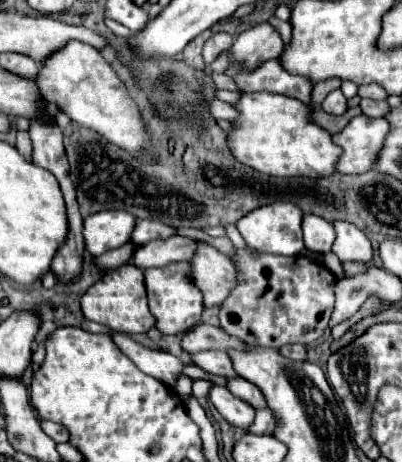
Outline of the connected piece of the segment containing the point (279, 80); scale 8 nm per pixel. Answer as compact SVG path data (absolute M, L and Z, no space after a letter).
M267 60L255 72L235 76L235 84L239 86L241 92L259 92L259 90L279 92L297 98L305 104L309 104L309 94L313 88L311 82L307 82L307 78L287 74L279 66L279 60Z

